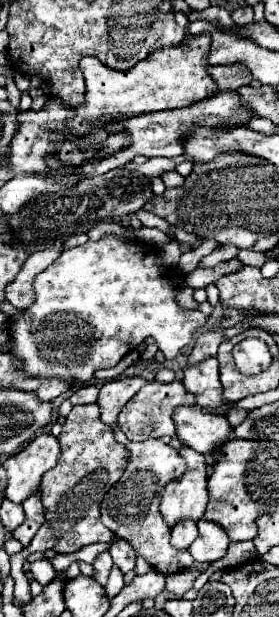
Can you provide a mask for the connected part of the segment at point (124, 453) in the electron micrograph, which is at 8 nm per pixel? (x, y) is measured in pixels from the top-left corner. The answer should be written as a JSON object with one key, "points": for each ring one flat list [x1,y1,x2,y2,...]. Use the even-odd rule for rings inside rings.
{"points":[[96,403,76,405,62,423,60,459,56,467,42,477,42,503,46,521,28,547,36,551,54,549,56,553,74,553,90,543,112,541,114,533,102,525,100,503,110,487,120,479,128,465,128,449,114,439,114,429,100,419]]}

